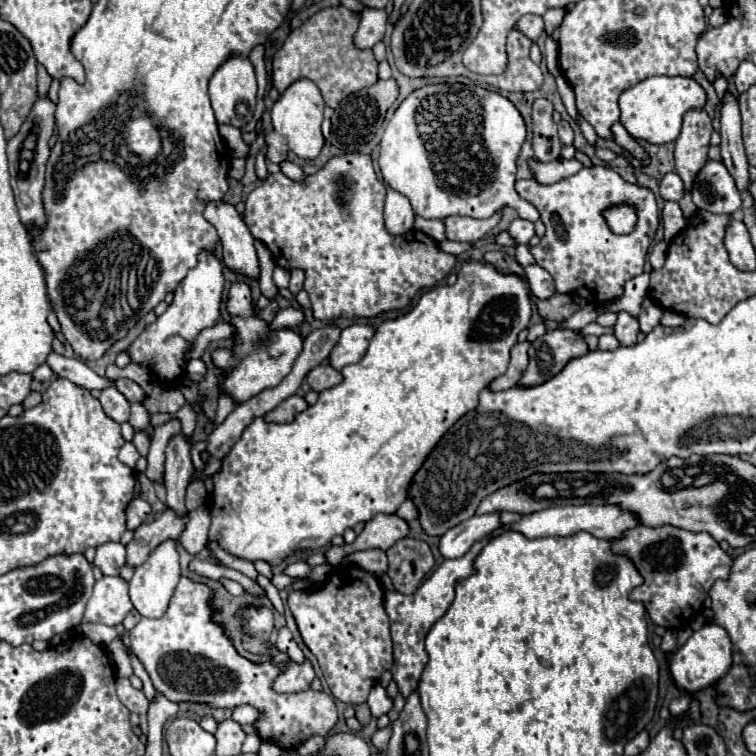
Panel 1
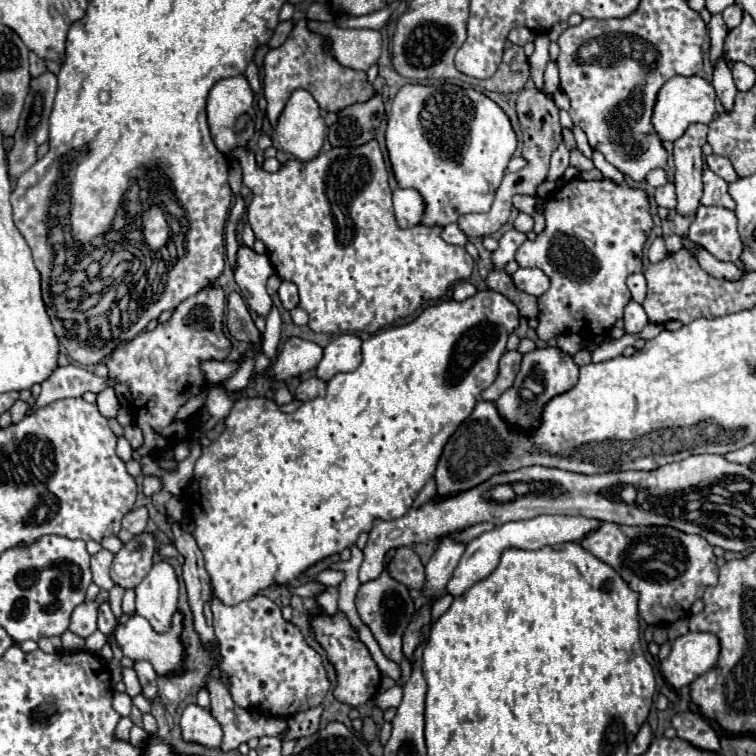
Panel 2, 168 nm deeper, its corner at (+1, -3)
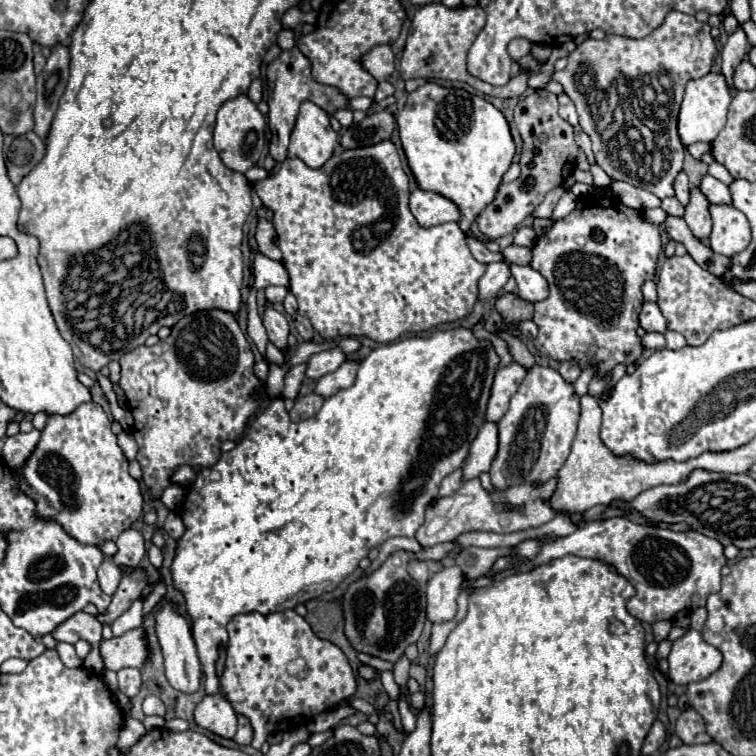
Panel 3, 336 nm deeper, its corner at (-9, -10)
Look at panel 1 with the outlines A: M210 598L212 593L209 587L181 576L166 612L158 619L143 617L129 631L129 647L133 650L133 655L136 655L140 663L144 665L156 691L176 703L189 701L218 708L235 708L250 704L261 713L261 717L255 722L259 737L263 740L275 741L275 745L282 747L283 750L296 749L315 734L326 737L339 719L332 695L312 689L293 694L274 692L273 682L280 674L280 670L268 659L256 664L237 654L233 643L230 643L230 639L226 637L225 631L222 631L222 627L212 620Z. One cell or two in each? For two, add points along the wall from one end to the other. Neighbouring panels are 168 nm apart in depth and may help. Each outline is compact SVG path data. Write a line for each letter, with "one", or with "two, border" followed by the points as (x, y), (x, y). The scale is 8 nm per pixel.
A: one

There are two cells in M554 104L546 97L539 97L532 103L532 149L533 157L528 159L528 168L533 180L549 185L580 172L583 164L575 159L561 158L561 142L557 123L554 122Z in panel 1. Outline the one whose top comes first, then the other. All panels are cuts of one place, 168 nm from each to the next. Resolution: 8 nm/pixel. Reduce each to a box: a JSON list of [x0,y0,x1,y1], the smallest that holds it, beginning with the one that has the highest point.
[[532,97,561,163],[528,157,583,185]]

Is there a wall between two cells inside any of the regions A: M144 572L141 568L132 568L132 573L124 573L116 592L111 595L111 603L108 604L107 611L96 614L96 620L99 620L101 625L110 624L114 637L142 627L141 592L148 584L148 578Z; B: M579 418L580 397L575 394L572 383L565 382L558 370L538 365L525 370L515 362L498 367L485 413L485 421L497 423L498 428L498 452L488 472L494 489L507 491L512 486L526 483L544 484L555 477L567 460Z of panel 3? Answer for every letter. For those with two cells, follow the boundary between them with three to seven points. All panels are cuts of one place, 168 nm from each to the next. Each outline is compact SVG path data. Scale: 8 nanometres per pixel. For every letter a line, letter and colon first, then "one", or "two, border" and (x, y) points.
A: two, border (142, 598), (137, 599), (131, 604), (112, 624)
B: two, border (528, 370), (510, 397), (506, 412), (498, 422)

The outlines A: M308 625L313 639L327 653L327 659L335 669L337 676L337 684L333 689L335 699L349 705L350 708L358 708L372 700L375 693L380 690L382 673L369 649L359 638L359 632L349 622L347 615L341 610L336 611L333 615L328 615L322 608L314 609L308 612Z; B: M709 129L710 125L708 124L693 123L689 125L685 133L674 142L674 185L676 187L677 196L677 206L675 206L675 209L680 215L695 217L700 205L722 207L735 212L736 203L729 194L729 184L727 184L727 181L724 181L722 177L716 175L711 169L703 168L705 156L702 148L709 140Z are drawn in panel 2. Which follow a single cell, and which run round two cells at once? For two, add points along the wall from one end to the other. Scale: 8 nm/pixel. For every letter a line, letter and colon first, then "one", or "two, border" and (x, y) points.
A: one
B: two, border (704, 169), (701, 174), (703, 186), (700, 204)

